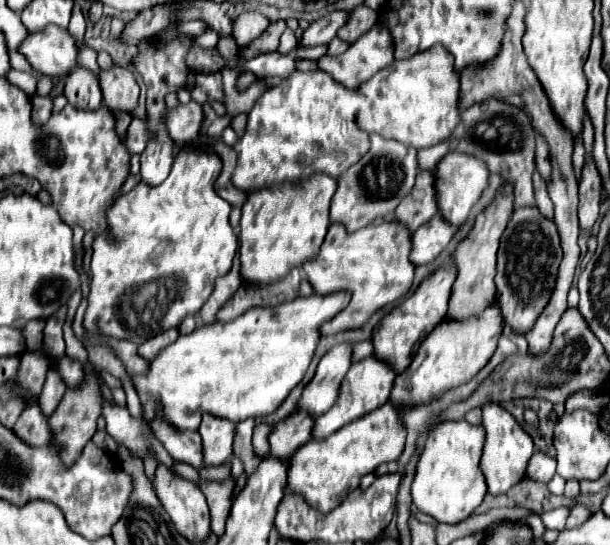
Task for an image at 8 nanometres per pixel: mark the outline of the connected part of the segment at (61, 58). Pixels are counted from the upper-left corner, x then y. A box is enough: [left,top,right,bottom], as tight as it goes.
[17,25,77,77]

